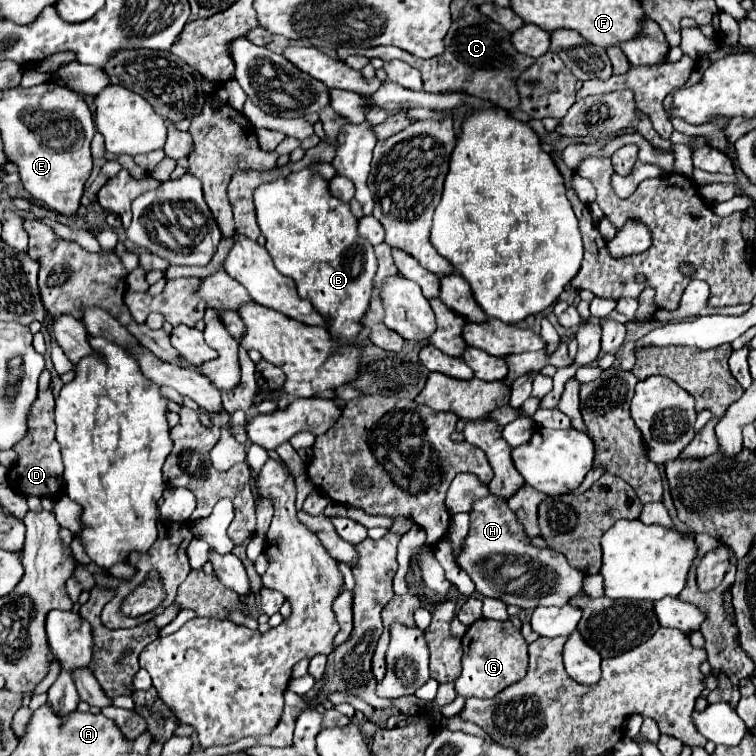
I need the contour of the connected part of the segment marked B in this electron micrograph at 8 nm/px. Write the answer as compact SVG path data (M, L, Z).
M304 168L300 172L288 174L286 178L260 184L254 190L256 218L262 234L266 236L266 250L270 252L278 272L296 282L298 294L308 298L314 308L328 320L328 330L336 340L350 340L362 330L360 320L370 304L376 256L372 244L358 234L358 218L350 212L350 204L334 198L328 190L328 180L318 174L314 175L312 180L310 168Z

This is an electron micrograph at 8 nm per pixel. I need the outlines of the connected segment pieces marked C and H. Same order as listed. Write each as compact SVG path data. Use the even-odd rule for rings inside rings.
M466 6L462 16L452 22L450 32L446 36L446 52L438 58L422 60L416 58L400 48L394 46L376 46L368 50L360 50L354 54L364 54L368 58L382 58L382 60L402 60L414 68L420 70L424 90L432 94L444 94L444 92L462 92L462 94L472 94L482 100L490 100L506 110L516 110L520 104L520 96L516 90L516 80L518 76L534 64L534 58L520 54L512 42L510 34L498 26L496 22L490 26L490 18L480 14L476 8Z
M486 496L472 504L470 530L462 542L460 554L456 554L456 564L472 578L480 596L496 598L524 610L532 610L538 606L564 606L572 596L576 596L582 590L582 580L584 580L584 574L572 568L570 564L566 564L566 558L560 552L540 550L534 544L530 544L526 540L526 532L522 524L518 522L518 518L514 518L514 512L508 508L506 500L496 496Z

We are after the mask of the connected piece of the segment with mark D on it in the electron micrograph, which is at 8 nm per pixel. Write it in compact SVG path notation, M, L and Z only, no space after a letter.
M44 370L40 376L40 386L38 386L38 398L34 400L28 416L28 430L26 436L14 446L18 452L18 460L14 468L8 470L8 484L14 488L18 494L24 496L38 496L38 498L52 498L60 496L64 490L64 480L62 480L62 458L60 458L60 444L54 438L54 396L50 392L50 372Z

